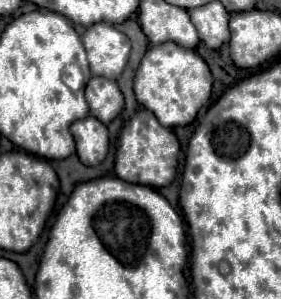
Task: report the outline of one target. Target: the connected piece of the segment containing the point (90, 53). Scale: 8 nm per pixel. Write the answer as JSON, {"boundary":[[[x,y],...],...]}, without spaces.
{"boundary":[[[98,22],[82,34],[82,44],[94,76],[116,80],[122,74],[130,54],[130,40],[120,30]]]}

